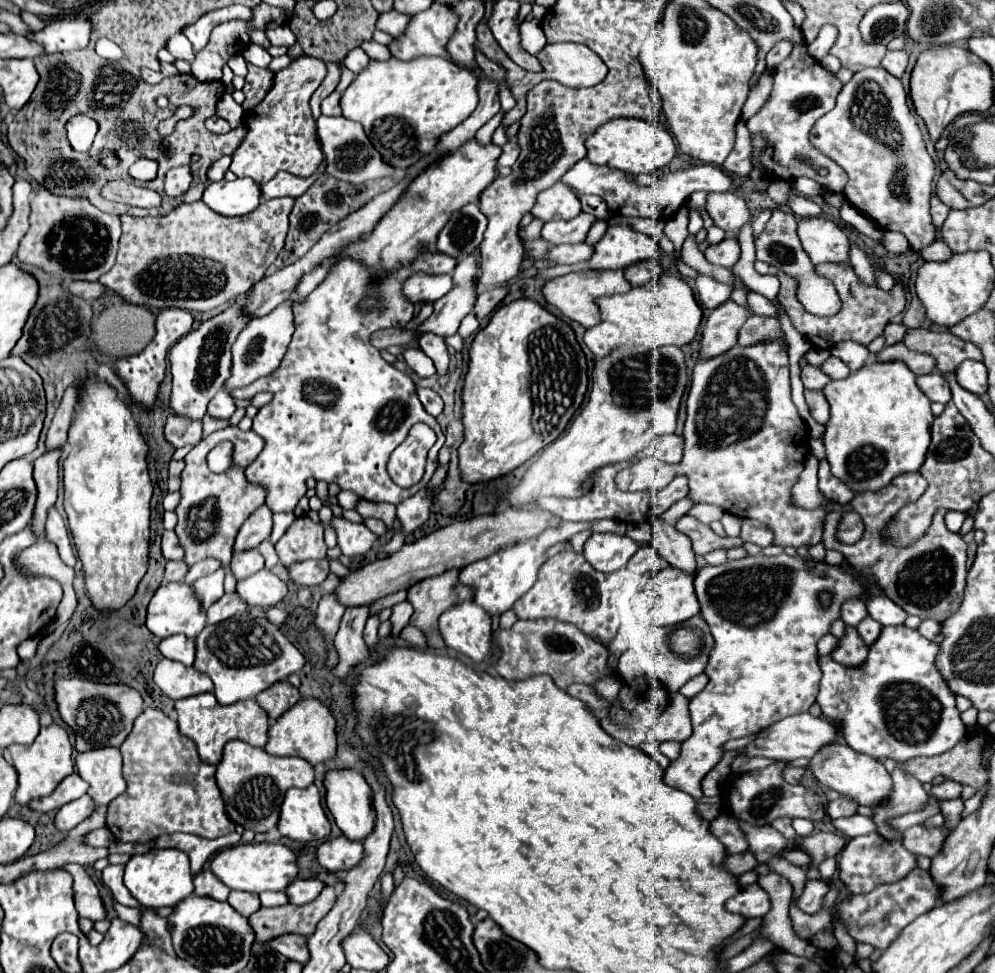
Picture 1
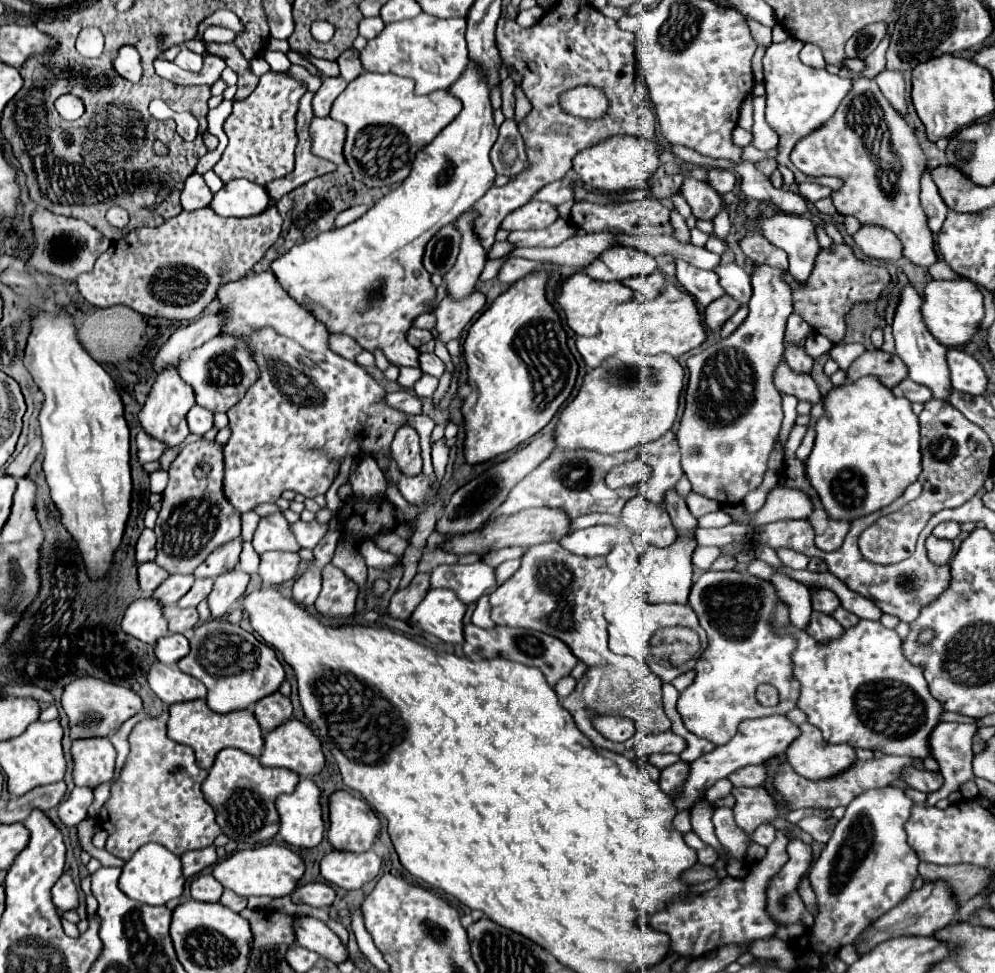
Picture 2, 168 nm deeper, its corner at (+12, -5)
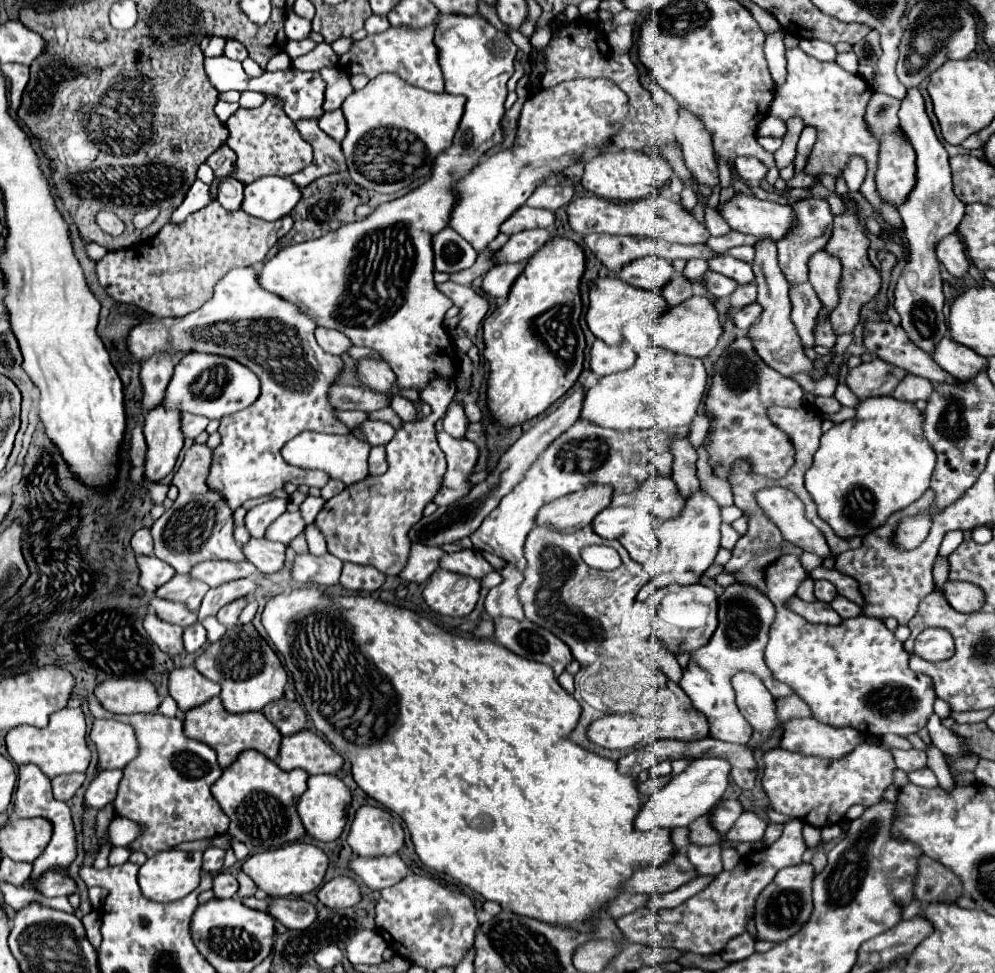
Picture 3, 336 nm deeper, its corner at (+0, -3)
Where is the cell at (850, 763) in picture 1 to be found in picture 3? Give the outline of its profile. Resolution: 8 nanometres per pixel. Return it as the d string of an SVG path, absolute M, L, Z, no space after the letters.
M813 717L789 719L781 729L781 747L791 751L799 749L805 755L823 759L839 759L865 741L865 737L851 727L833 727Z

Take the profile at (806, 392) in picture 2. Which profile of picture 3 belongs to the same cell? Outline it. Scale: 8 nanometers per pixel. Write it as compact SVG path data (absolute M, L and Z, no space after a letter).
M757 239L755 243L755 259L753 259L753 273L755 281L759 285L759 297L757 303L763 307L763 313L759 321L749 329L747 337L753 341L753 349L757 355L777 373L781 375L793 375L793 373L807 373L811 375L811 361L807 359L805 351L801 351L801 339L795 331L795 325L791 321L791 303L789 303L789 283L779 267L777 259L777 247L773 239Z

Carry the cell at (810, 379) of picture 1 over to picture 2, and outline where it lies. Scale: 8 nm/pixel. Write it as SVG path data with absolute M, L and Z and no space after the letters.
M791 345L789 349L785 349L783 357L785 357L787 365L789 365L795 373L811 375L811 371L813 371L813 363L815 363L815 361L805 353L805 349L801 349L801 347L797 347L797 345Z

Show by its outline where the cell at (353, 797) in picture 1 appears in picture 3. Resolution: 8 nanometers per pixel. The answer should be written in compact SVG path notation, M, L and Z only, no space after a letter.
M363 805L351 823L347 843L359 857L395 855L405 845L405 831L389 811Z

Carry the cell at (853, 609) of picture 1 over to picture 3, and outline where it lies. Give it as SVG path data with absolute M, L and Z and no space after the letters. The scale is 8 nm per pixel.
M815 581L815 597L823 603L831 603L835 597L837 597L837 591L833 587L833 583L829 581Z

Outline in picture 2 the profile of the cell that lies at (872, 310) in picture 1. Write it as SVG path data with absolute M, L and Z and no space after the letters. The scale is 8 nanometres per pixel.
M833 245L833 249L821 249L815 267L805 283L785 273L785 283L793 291L793 313L801 315L815 333L825 335L833 343L841 343L845 337L845 315L855 303L875 303L881 291L891 283L891 275L885 265L859 261L849 245Z

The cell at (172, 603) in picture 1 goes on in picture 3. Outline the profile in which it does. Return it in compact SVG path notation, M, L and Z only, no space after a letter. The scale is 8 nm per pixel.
M155 615L145 617L145 631L153 639L153 643L165 651L167 655L179 655L183 653L183 629L171 623L165 623L157 619Z

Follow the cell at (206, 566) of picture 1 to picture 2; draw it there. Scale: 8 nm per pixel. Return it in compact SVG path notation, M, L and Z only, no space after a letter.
M171 575L167 581L163 581L161 587L155 589L153 595L157 595L157 599L161 599L161 603L175 603L179 601L193 585L195 577L193 575Z

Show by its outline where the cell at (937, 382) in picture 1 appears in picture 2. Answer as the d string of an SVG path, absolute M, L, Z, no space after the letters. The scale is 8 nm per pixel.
M905 379L905 381L901 381L899 385L895 385L895 387L893 387L893 393L895 393L897 397L909 399L911 403L927 403L927 401L931 399L929 387L917 385L917 383L911 381L911 379Z

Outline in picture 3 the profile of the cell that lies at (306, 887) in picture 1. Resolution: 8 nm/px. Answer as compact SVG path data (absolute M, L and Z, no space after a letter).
M339 875L319 889L319 901L333 909L355 907L361 901L361 889L355 879Z

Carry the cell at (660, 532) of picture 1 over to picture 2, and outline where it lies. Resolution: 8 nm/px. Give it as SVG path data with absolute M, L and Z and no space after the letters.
M645 497L631 499L621 513L621 521L655 547L669 547L677 541L677 531L673 529L665 507L653 505L651 501L645 501Z

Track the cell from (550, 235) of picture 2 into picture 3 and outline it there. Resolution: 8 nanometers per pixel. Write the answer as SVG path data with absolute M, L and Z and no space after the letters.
M531 229L521 231L509 237L509 241L493 255L493 265L503 263L519 263L527 261L535 251L539 251L549 241L547 229Z

